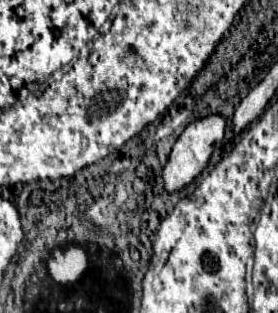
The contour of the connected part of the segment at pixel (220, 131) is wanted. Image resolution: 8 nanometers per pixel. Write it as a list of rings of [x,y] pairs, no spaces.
[[[212,114],[212,116],[206,116],[206,118],[194,120],[194,122],[190,122],[186,126],[186,130],[176,140],[176,144],[174,144],[174,148],[170,152],[168,164],[164,166],[162,178],[164,178],[164,184],[166,184],[168,192],[182,190],[186,184],[190,184],[204,170],[204,166],[208,164],[216,144],[224,138],[224,128],[226,128],[226,118],[220,116],[220,114]]]

